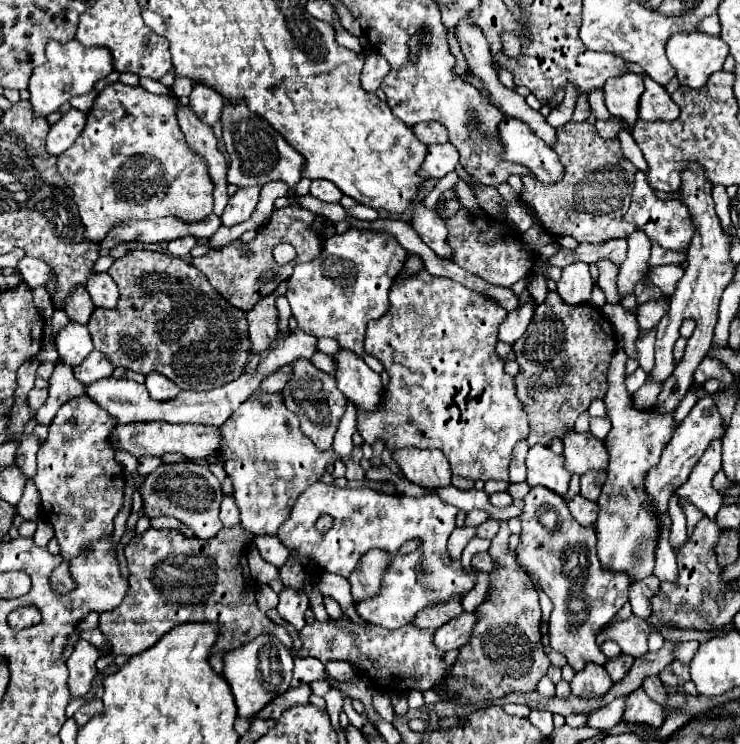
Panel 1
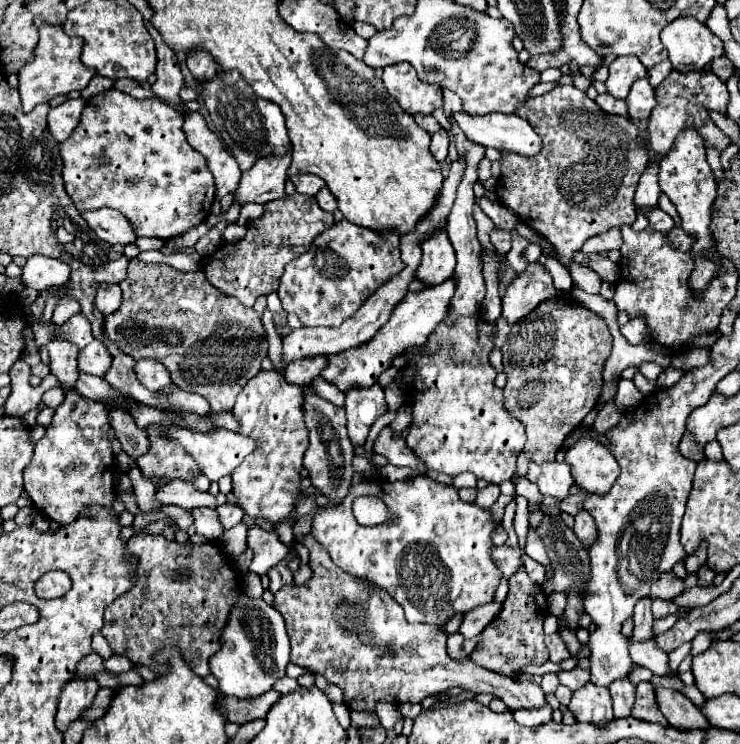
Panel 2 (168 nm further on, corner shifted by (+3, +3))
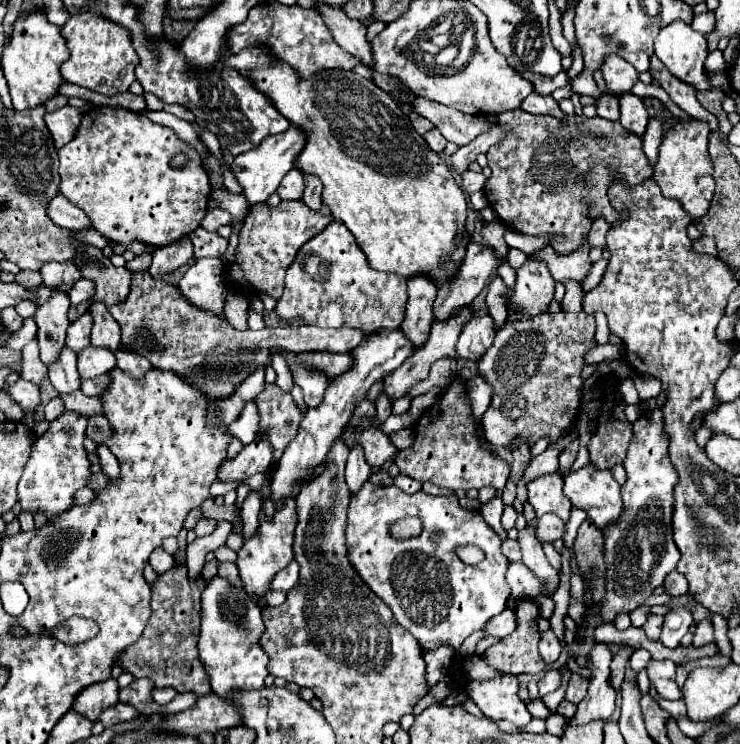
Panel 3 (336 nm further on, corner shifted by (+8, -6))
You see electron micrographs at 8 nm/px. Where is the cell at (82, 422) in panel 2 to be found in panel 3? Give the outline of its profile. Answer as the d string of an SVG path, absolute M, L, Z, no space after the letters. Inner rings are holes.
M62 412L50 428L34 442L30 458L24 466L20 484L18 484L18 502L26 512L44 510L46 518L54 518L64 510L72 508L74 492L84 488L88 482L90 462L84 450L84 432L86 432L88 416L78 412Z

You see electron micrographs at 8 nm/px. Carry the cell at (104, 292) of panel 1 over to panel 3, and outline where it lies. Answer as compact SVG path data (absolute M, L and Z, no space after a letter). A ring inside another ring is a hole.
M94 302L90 312L94 316L94 328L92 328L90 344L96 348L108 348L108 350L116 352L120 348L122 336L120 336L118 322L108 312L108 306L104 306L104 302Z

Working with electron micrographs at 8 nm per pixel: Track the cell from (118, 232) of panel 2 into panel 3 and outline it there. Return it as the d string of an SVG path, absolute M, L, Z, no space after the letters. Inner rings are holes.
M56 194L50 202L48 202L48 208L46 208L50 220L62 228L68 228L68 230L84 230L84 228L90 228L90 220L88 216L76 206L72 204L68 198L64 198L62 194Z

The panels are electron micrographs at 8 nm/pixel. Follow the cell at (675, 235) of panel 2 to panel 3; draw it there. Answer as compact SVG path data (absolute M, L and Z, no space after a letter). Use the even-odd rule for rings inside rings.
M704 236L700 242L694 242L694 250L700 252L700 254L716 256L716 242L714 242L714 238L706 238Z

